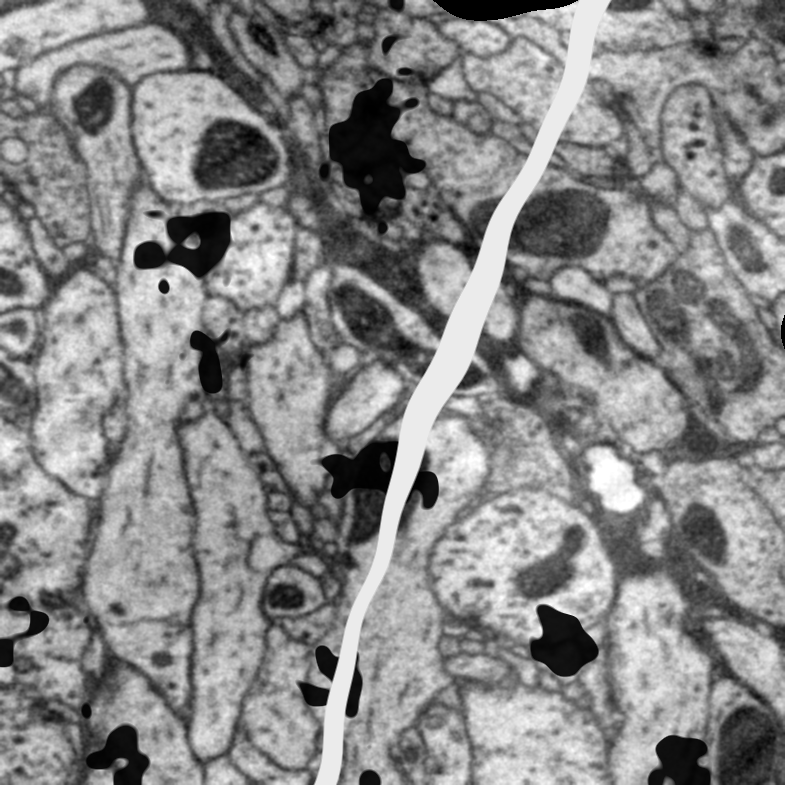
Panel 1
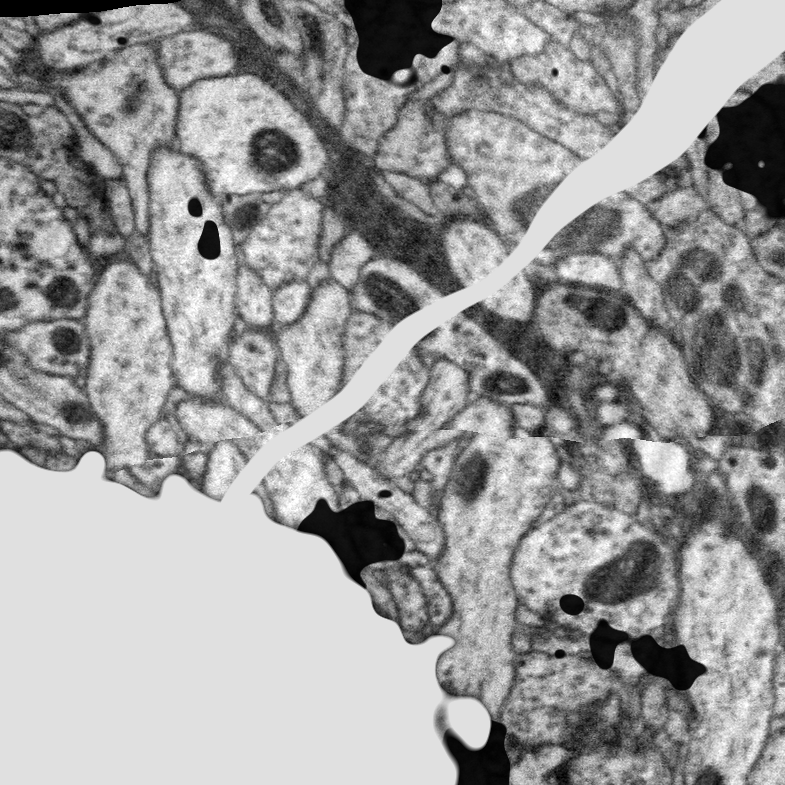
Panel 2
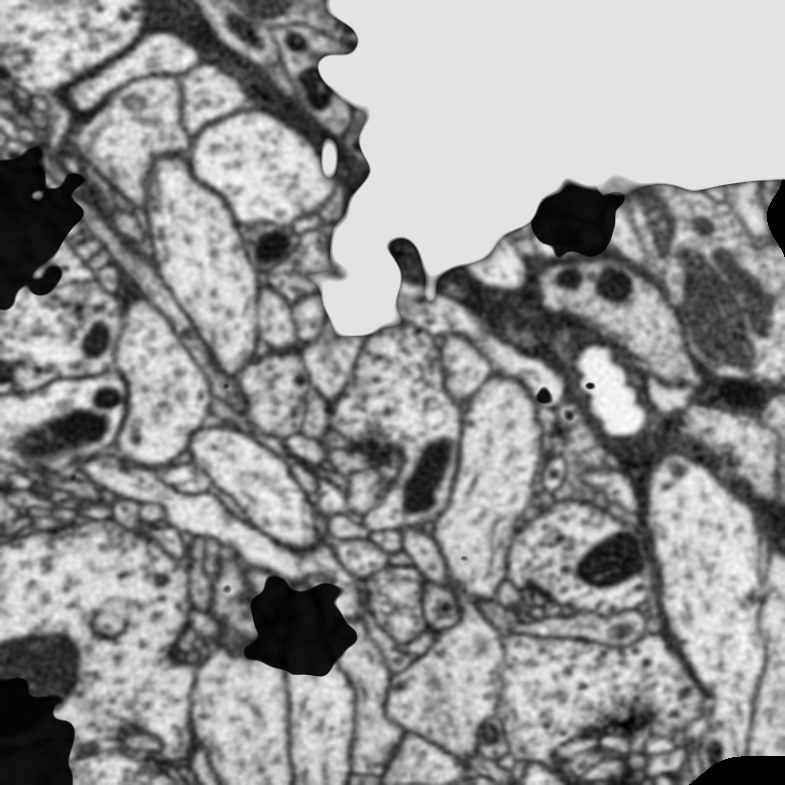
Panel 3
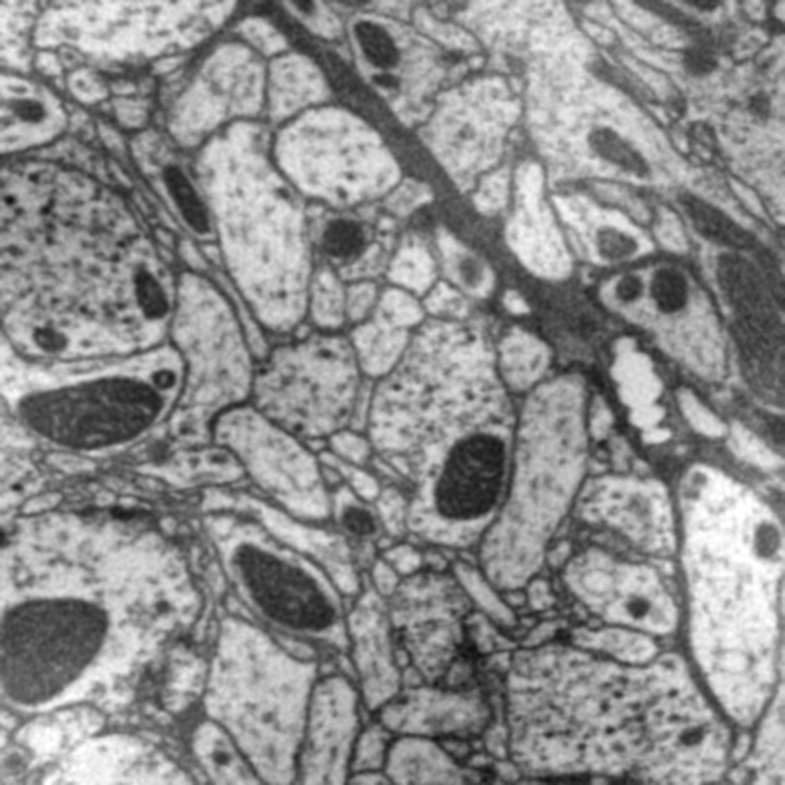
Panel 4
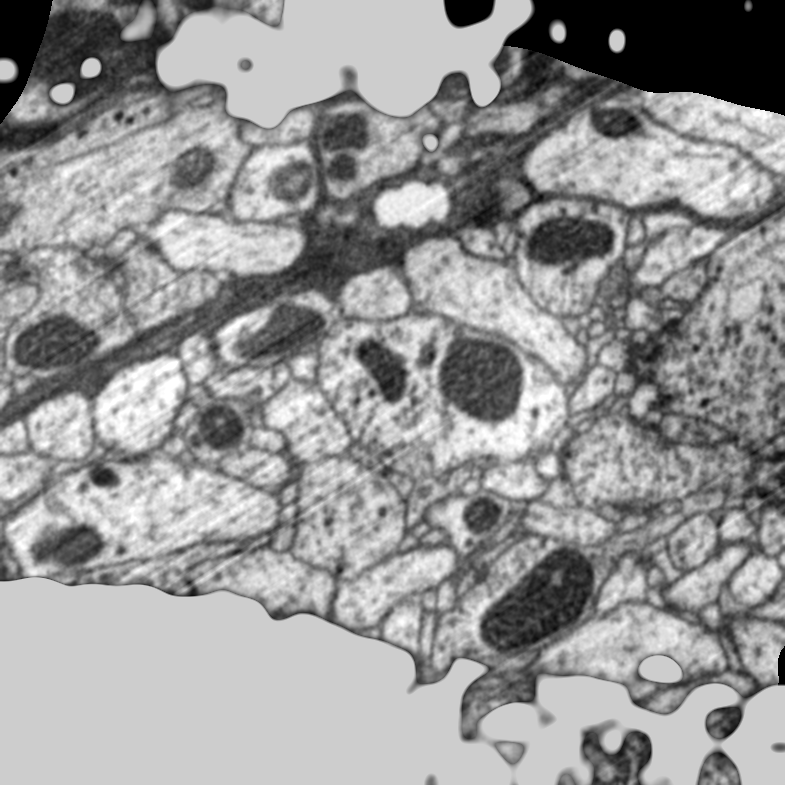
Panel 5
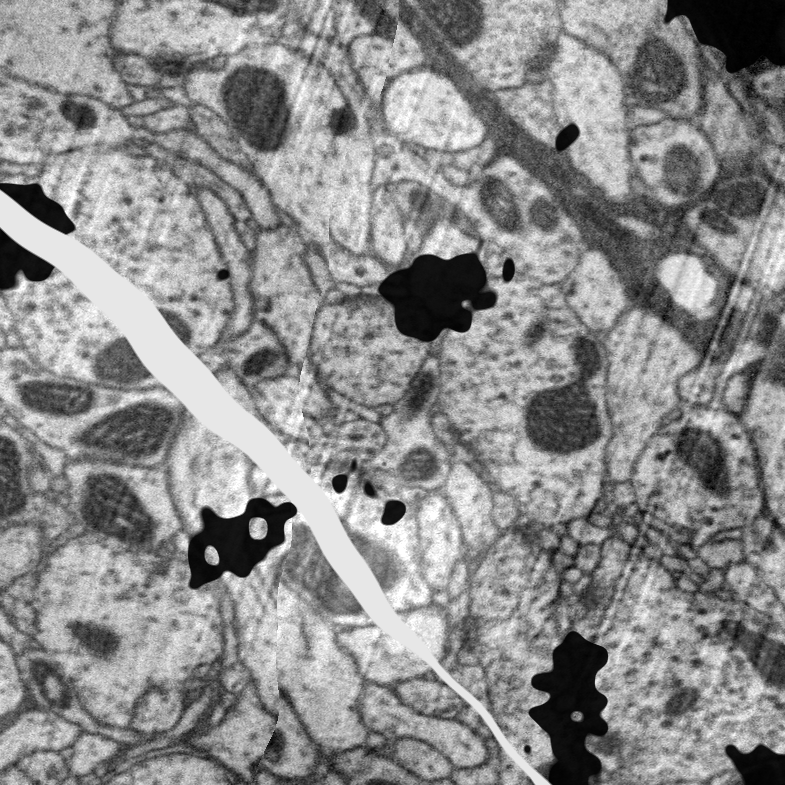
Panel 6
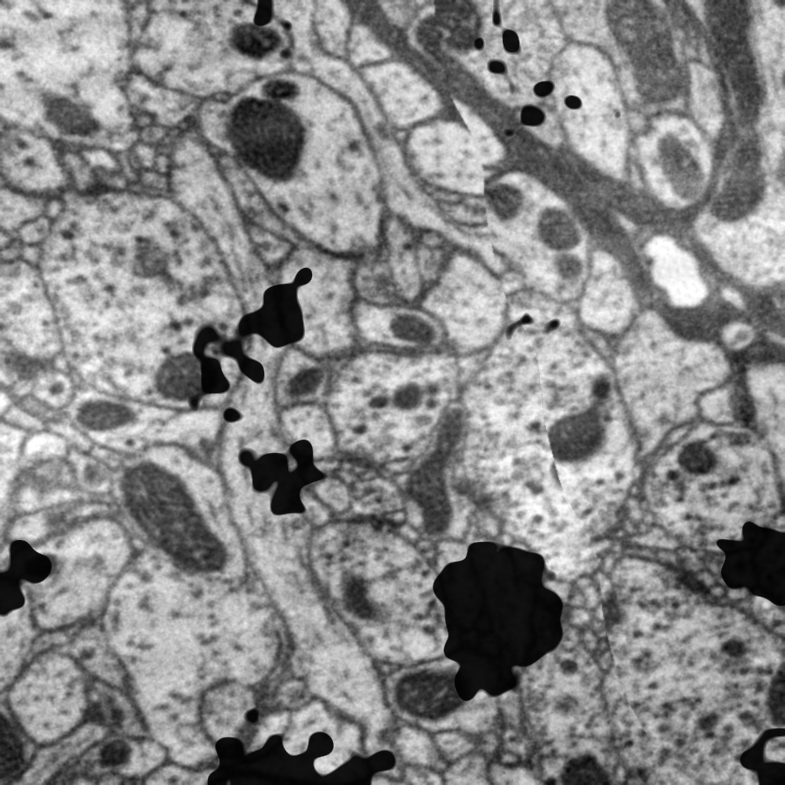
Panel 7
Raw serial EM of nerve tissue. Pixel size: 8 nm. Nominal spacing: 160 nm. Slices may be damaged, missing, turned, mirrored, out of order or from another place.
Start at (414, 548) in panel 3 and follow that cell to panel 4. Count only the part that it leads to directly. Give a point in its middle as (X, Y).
(485, 597)

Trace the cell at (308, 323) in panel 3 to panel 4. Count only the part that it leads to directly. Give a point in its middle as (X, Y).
(362, 295)

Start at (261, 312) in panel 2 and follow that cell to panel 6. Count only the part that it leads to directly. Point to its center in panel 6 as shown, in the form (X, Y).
(389, 243)

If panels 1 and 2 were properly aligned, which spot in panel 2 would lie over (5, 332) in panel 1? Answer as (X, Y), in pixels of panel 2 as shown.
(26, 331)

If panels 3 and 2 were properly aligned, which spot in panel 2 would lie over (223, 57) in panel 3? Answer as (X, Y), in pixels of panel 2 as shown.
(250, 27)

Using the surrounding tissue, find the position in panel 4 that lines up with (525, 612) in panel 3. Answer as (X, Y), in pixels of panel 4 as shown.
(528, 621)

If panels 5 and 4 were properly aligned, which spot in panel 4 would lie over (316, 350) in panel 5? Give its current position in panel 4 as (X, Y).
(475, 311)

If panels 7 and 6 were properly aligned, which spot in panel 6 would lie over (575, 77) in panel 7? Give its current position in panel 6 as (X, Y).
(594, 69)

